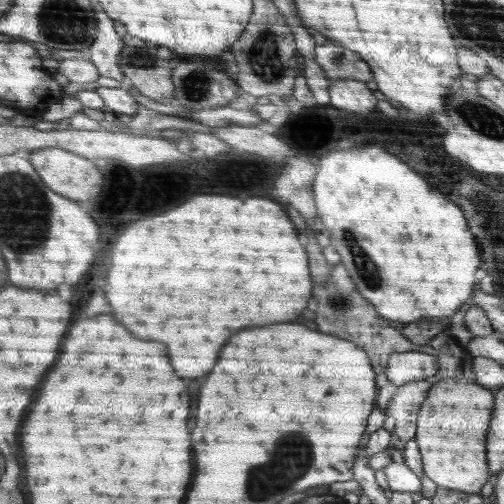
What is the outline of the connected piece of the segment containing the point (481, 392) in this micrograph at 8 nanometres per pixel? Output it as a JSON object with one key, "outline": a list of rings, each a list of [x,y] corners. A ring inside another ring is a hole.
{"outline":[[[452,377],[432,382],[428,386],[428,395],[420,405],[418,412],[418,430],[415,438],[418,450],[422,454],[424,472],[437,486],[460,490],[468,494],[476,494],[488,480],[488,464],[486,462],[486,430],[491,426],[494,408],[494,396],[486,387],[470,382],[466,377]]]}

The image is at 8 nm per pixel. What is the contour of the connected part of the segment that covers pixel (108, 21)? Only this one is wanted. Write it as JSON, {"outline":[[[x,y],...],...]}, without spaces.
{"outline":[[[95,1],[98,15],[99,31],[95,43],[89,48],[91,59],[98,65],[102,76],[124,80],[127,76],[120,65],[120,56],[126,48],[126,40],[116,32],[116,24],[104,8],[103,4]]]}

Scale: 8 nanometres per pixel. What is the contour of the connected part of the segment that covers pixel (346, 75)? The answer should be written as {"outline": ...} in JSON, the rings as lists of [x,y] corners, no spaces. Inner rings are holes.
{"outline":[[[329,39],[324,45],[314,48],[314,61],[324,69],[329,81],[334,79],[356,79],[367,83],[372,72],[363,57],[344,45]]]}

